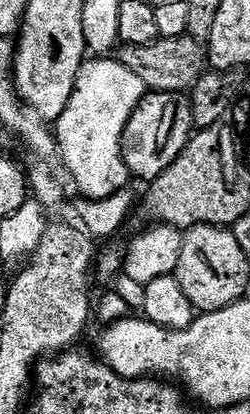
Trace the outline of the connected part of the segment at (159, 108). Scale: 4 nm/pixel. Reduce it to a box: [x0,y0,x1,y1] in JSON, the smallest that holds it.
[120,92,196,183]

